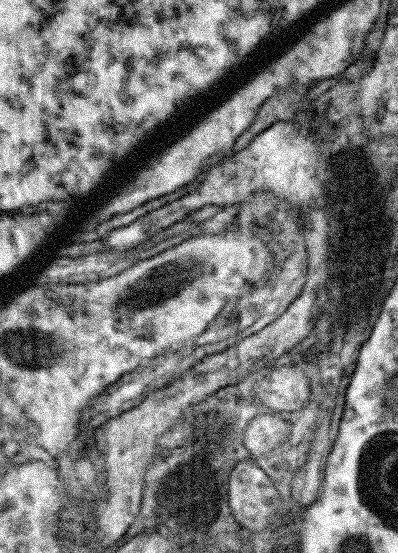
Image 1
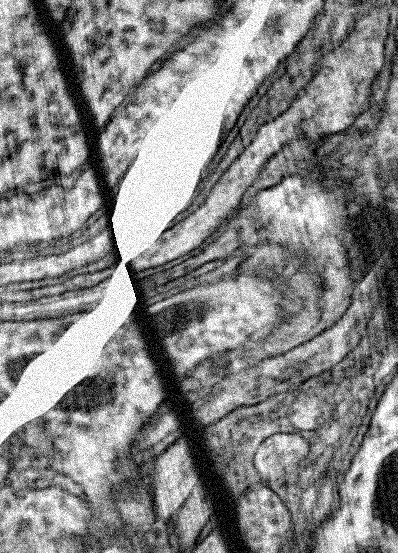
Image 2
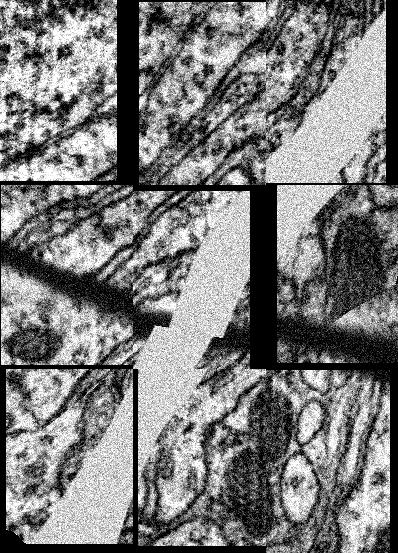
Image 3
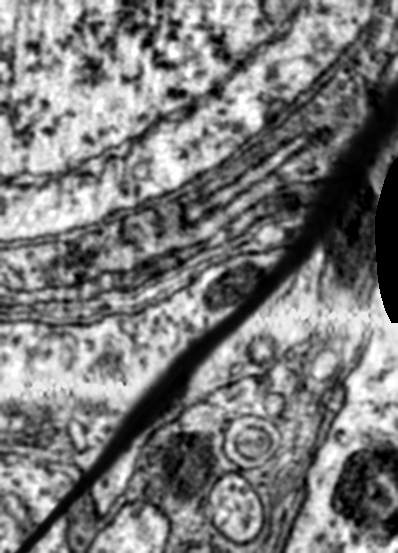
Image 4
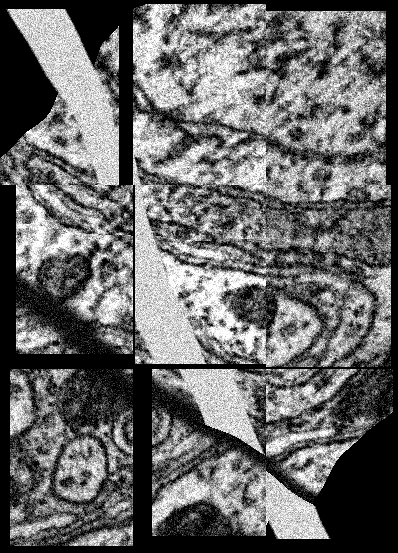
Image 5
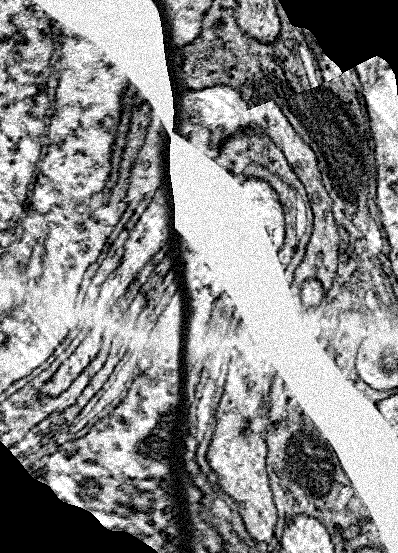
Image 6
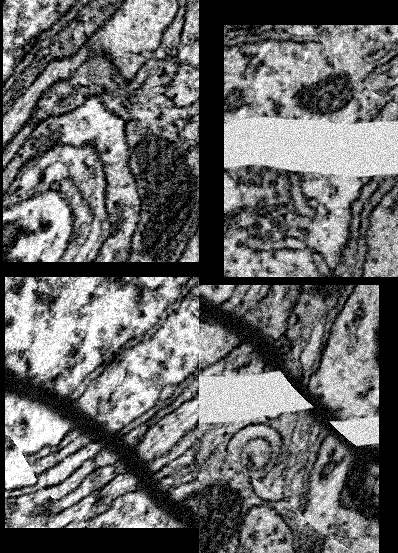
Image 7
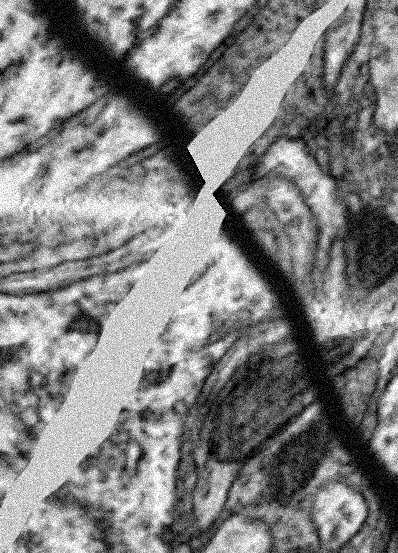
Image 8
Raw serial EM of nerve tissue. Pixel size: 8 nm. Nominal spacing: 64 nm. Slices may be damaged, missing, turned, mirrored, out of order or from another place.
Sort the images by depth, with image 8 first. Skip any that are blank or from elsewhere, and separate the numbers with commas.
8, 5, 4, 7, 6, 2, 1, 3

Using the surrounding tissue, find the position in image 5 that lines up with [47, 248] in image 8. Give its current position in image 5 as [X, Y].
[99, 189]

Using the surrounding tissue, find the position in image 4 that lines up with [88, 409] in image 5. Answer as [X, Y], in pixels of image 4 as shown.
[203, 466]

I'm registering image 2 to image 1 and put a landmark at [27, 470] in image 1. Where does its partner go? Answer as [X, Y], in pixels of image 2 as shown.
[45, 493]

